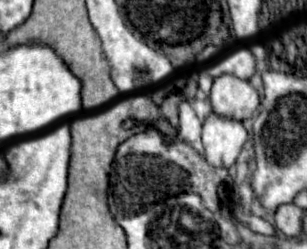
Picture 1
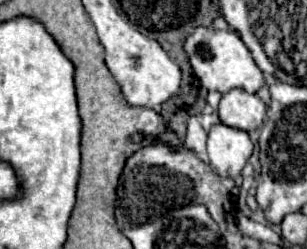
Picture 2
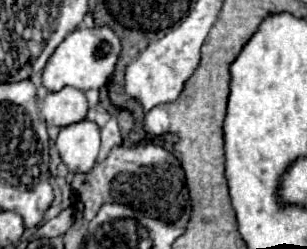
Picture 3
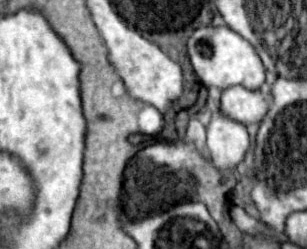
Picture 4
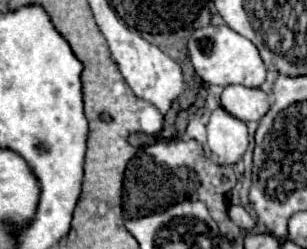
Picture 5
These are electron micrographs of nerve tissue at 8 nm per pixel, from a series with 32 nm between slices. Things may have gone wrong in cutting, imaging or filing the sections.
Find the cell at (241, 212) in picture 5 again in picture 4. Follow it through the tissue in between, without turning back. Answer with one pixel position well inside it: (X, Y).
(243, 220)

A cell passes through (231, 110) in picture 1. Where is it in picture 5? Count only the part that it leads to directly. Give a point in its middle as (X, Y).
(247, 104)

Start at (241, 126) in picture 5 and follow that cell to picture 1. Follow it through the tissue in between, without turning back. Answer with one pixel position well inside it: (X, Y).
(223, 142)

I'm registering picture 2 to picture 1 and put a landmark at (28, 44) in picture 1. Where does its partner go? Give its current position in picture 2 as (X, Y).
(16, 21)

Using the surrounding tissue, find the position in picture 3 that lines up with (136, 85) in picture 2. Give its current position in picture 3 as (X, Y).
(170, 85)

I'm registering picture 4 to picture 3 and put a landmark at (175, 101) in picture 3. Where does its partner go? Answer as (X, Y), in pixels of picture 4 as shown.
(131, 101)

